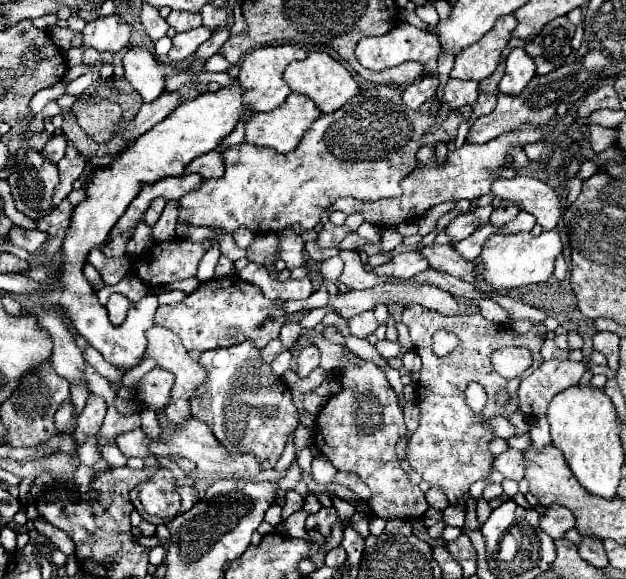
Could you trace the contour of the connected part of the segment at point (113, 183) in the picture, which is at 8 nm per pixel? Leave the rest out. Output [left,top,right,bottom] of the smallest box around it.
[41,80,249,372]

